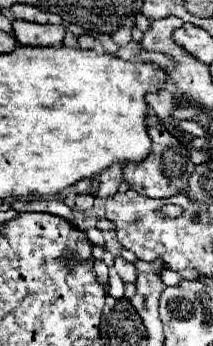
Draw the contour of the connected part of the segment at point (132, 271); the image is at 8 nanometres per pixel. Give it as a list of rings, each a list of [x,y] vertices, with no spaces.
[[[114,257],[114,267],[116,267],[116,271],[118,271],[122,281],[132,283],[136,279],[136,267],[130,261],[126,261],[122,257]]]

